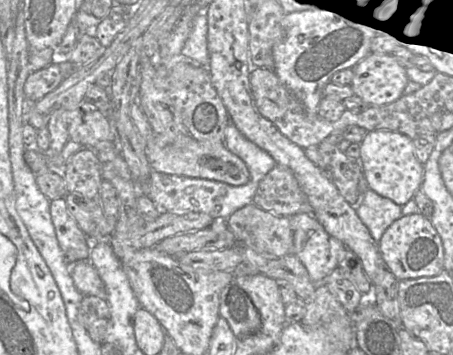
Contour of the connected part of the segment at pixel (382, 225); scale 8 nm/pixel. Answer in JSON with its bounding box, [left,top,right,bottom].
[356,189,419,242]

